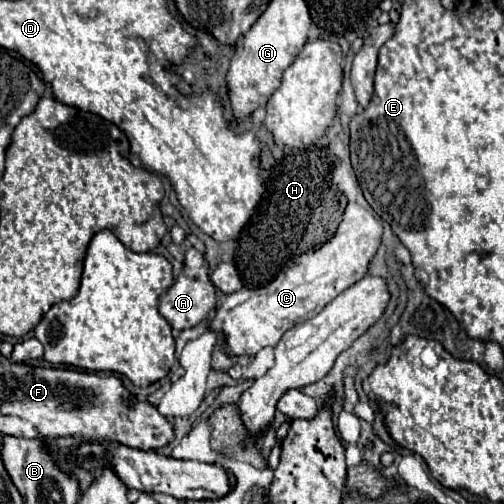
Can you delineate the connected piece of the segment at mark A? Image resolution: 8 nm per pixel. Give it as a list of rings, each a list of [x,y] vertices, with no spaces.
[[[189,248],[185,252],[185,262],[183,262],[181,274],[173,280],[173,284],[159,298],[159,312],[171,324],[171,328],[185,330],[185,328],[191,328],[191,326],[197,326],[199,322],[203,322],[207,318],[209,310],[215,308],[215,302],[217,302],[217,294],[215,294],[215,286],[211,284],[211,278],[209,278],[209,264],[201,252],[197,252],[195,248]]]

